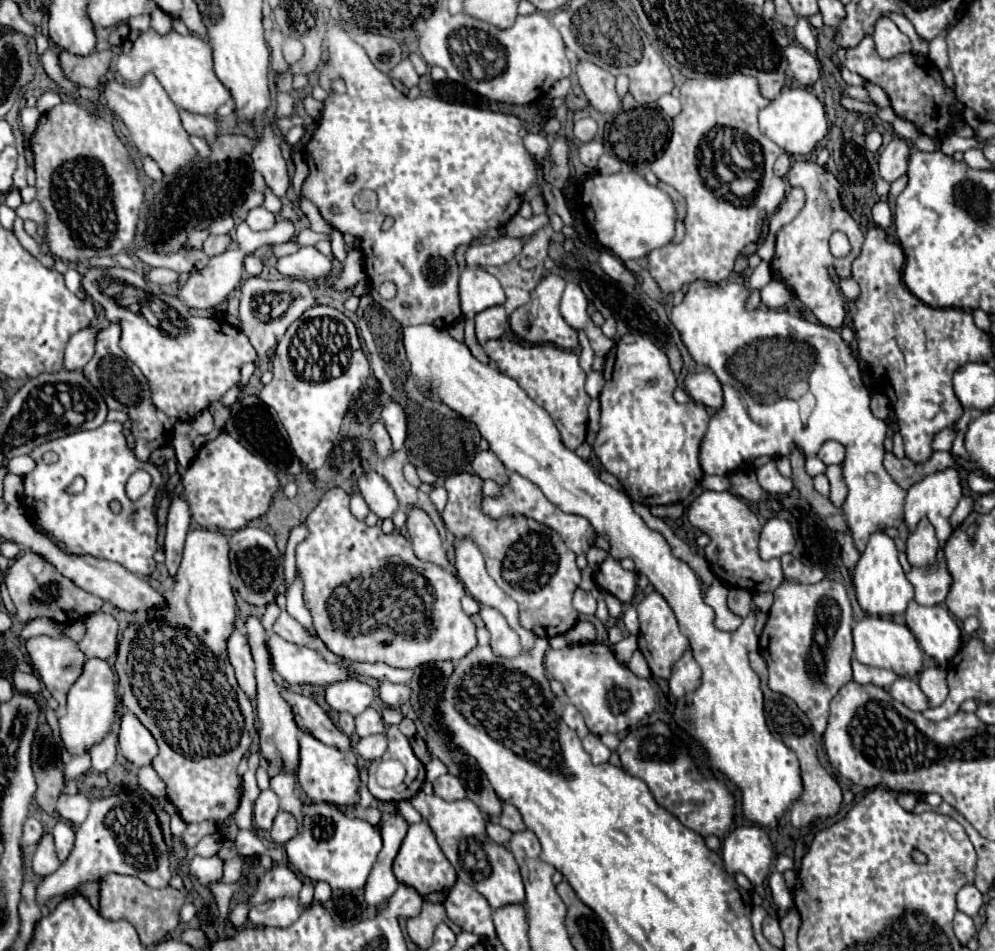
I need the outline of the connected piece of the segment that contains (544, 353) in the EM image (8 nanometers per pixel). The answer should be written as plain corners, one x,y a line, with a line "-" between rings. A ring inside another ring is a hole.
488,340
484,350
494,368
514,378
520,388
524,388
526,394
552,416
566,448
576,450
586,440
590,396
584,392
586,372
580,368
580,354
576,350
564,350
554,344
522,344
512,340

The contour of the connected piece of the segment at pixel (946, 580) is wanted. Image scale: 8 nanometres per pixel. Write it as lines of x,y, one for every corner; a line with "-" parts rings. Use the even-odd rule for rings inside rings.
938,554
936,566
928,566
928,570
912,568
908,574
908,580
914,584
914,600
922,606
936,606
944,604
948,590
952,588
952,574
944,562
944,554

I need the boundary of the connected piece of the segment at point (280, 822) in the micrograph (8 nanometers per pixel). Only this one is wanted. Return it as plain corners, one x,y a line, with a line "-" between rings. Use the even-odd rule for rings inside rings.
278,812
278,816
274,818
274,824
272,824
272,830
270,830
270,836
276,844
284,846
288,840
292,840
294,836
298,834
296,830
296,820
292,814
288,812

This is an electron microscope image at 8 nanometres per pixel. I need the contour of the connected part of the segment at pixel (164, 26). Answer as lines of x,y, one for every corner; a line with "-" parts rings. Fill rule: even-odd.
160,8
152,10
152,14
150,14
150,24
152,24
152,28
154,28
158,34
168,34
168,32
172,30
170,16
164,14

